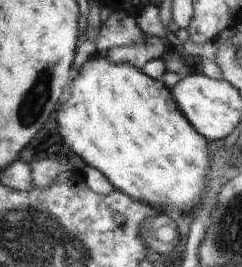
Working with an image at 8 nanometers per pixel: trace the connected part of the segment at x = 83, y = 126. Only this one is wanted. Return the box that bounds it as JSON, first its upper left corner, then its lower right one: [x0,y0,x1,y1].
[58,54,210,215]

